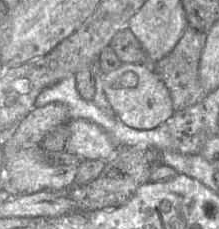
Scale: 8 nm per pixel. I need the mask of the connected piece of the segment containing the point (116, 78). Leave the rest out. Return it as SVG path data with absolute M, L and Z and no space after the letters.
M124 64L117 69L102 74L105 96L115 115L128 127L148 130L168 122L173 116L170 93L152 65Z

